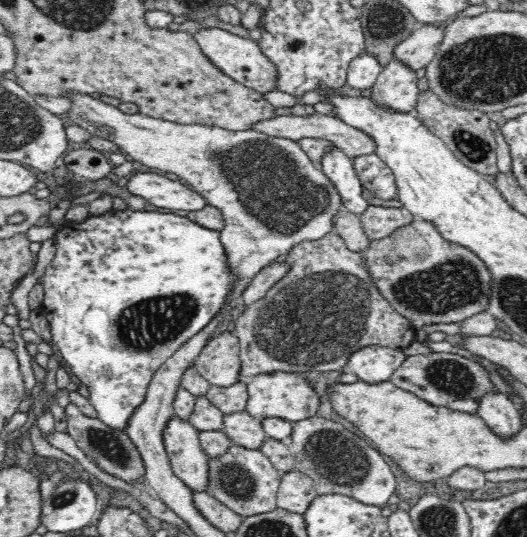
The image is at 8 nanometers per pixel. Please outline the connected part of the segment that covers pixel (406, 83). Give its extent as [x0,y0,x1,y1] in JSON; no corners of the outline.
[371,55,419,113]

